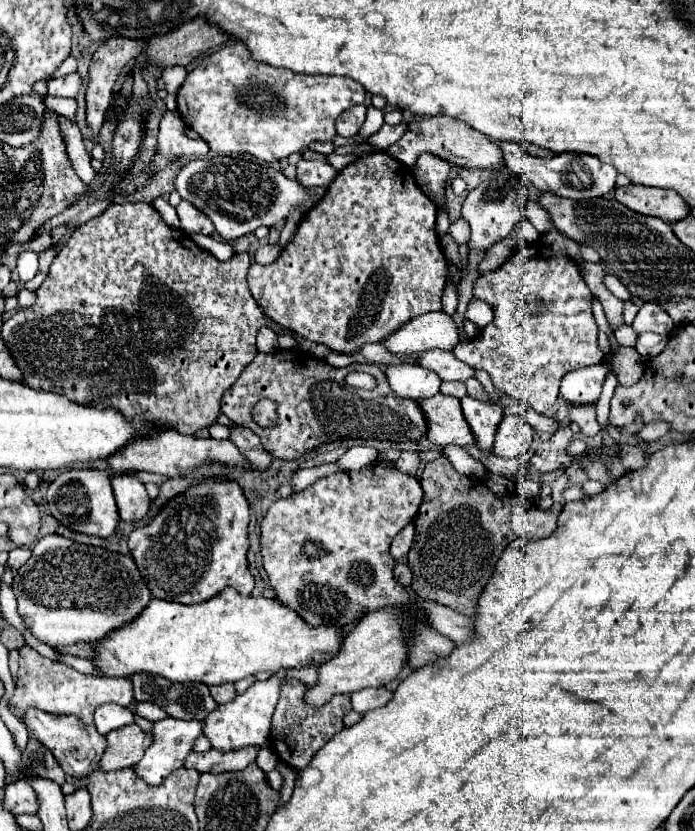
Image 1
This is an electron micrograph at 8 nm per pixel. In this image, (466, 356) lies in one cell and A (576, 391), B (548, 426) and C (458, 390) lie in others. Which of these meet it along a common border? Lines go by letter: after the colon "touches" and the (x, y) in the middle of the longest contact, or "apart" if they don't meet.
A: touches (576, 369)
B: touches (535, 410)
C: apart

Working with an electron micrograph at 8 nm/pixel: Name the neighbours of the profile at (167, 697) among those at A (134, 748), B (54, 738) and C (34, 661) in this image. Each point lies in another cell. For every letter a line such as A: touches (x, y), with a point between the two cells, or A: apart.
A: apart
B: apart
C: touches (132, 687)

